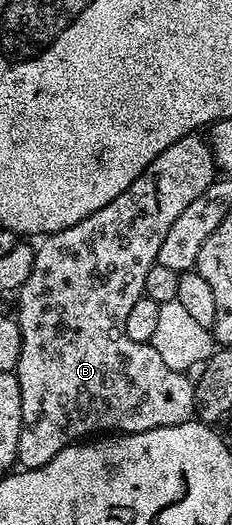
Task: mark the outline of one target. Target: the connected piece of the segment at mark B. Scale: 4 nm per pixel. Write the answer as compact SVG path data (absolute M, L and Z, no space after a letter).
M195 133L180 137L180 141L168 145L168 149L164 149L164 153L160 153L160 157L156 157L156 161L152 161L152 165L148 165L148 169L144 169L144 173L140 173L140 177L136 177L136 181L132 181L132 185L128 185L128 189L124 189L124 193L120 193L120 197L108 201L108 205L104 205L104 209L96 209L96 213L84 217L84 221L63 231L58 231L55 235L47 235L39 242L42 244L37 244L32 261L32 273L28 273L28 281L24 281L22 288L16 292L16 299L18 299L16 318L20 325L20 337L22 338L20 361L16 368L16 374L20 381L20 413L22 414L22 428L20 429L16 460L19 468L48 465L48 461L52 461L52 457L56 457L56 453L60 453L71 443L97 436L99 433L131 435L148 429L160 429L188 423L195 418L194 389L196 384L185 376L184 371L170 369L152 343L132 341L132 337L128 337L126 332L126 322L128 321L128 309L132 309L132 305L136 305L136 301L143 299L146 294L144 280L148 278L148 269L152 269L152 265L158 262L160 245L164 245L164 237L168 237L168 229L172 229L172 221L176 221L176 217L180 217L180 213L184 213L184 209L188 209L188 205L192 205L192 201L196 201L196 197L200 197L200 193L204 193L204 189L208 185L212 185L216 178L214 154L209 142L203 136L201 139L200 136L201 134Z

